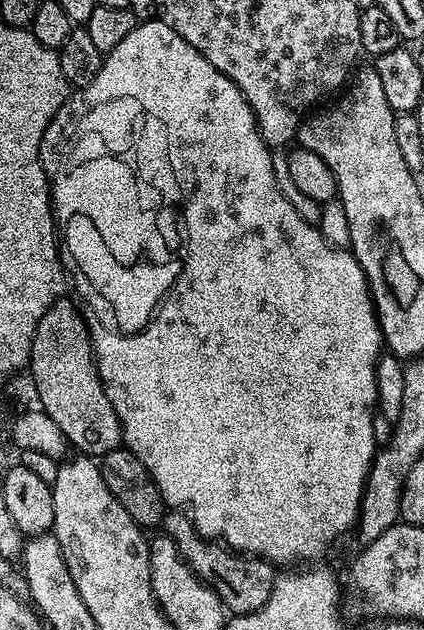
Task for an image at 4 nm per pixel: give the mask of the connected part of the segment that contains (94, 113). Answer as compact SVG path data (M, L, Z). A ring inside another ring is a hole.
M157 20L139 21L134 30L128 32L128 36L124 36L124 40L120 40L120 44L116 44L116 48L112 48L112 52L103 57L102 67L96 76L96 80L92 80L92 84L75 89L70 97L66 99L64 105L58 109L53 122L46 127L40 151L42 165L50 183L50 201L57 227L64 230L70 226L72 218L86 218L92 224L96 240L102 240L98 253L104 254L104 258L108 258L108 262L114 262L114 264L116 262L132 262L130 268L142 264L142 266L146 266L146 270L148 268L154 270L152 274L148 272L148 276L144 276L136 284L138 288L142 284L144 294L142 296L134 294L134 302L144 300L146 304L152 304L153 325L132 336L111 336L104 333L101 328L95 329L92 334L92 349L98 367L98 378L101 380L104 392L118 417L118 422L122 426L122 440L125 449L131 450L136 456L136 460L140 460L140 464L144 464L144 468L150 473L150 479L154 481L154 486L158 489L158 494L162 497L163 503L171 510L180 510L183 514L186 514L190 518L190 523L194 525L196 533L211 540L221 540L235 552L241 552L252 558L260 558L264 562L269 562L275 567L281 568L281 566L288 565L289 562L302 564L305 563L302 562L305 558L316 557L329 542L336 541L349 526L351 529L358 521L362 491L366 485L366 477L376 453L376 443L372 430L372 420L376 416L376 399L378 397L374 367L378 365L379 357L383 353L384 339L382 337L382 327L378 324L378 316L374 312L374 300L370 297L370 288L366 284L365 272L362 271L360 264L355 260L349 249L328 245L323 240L318 227L308 225L297 214L296 208L281 194L281 188L278 187L279 175L274 174L274 162L270 159L270 154L272 154L271 147L267 146L262 138L262 133L258 131L258 121L254 119L252 108L240 92L238 85L228 76L224 76L224 72L215 68L200 52L196 52L196 48L192 48L192 44L188 44L188 40L184 40L176 31L168 28L168 24ZM128 228L130 228L130 248L128 248L126 242L105 242L106 240L126 240L126 238L106 238L106 236L126 236Z

